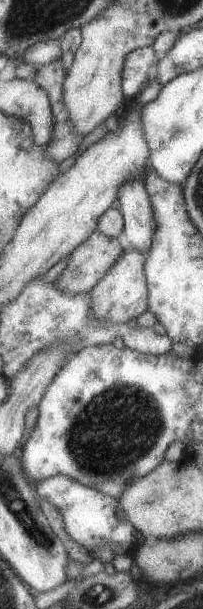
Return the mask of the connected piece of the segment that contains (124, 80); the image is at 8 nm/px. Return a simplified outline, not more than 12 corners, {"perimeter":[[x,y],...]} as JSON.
{"perimeter":[[151,46],[126,55],[121,91],[133,101],[158,61]]}

